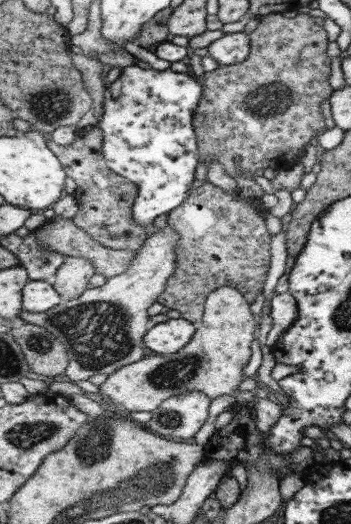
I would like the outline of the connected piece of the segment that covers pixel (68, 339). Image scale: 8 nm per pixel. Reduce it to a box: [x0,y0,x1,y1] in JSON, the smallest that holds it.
[18,225,177,382]

